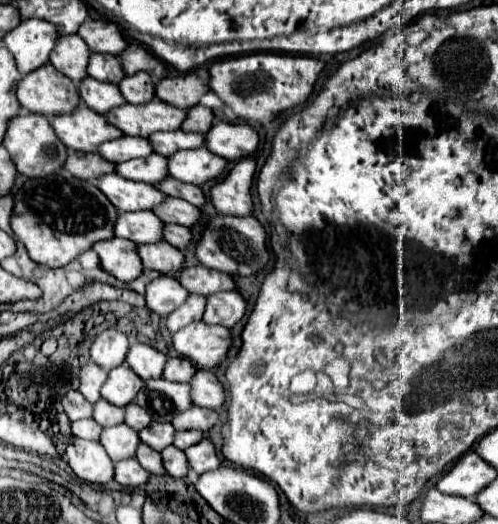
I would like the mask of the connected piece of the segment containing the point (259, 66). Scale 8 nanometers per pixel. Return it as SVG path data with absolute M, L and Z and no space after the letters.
M252 53L216 61L210 67L208 87L216 93L226 107L230 107L246 123L270 123L280 111L292 109L308 99L312 87L322 71L322 61L300 55L280 53Z

